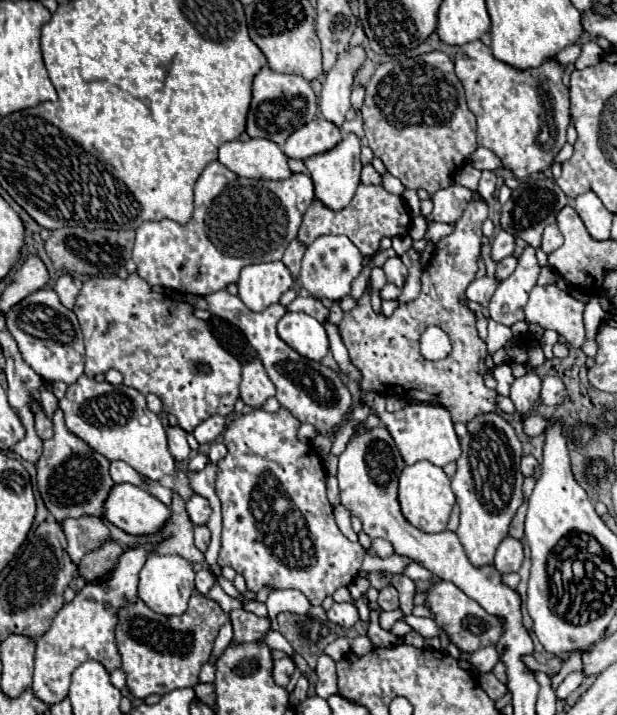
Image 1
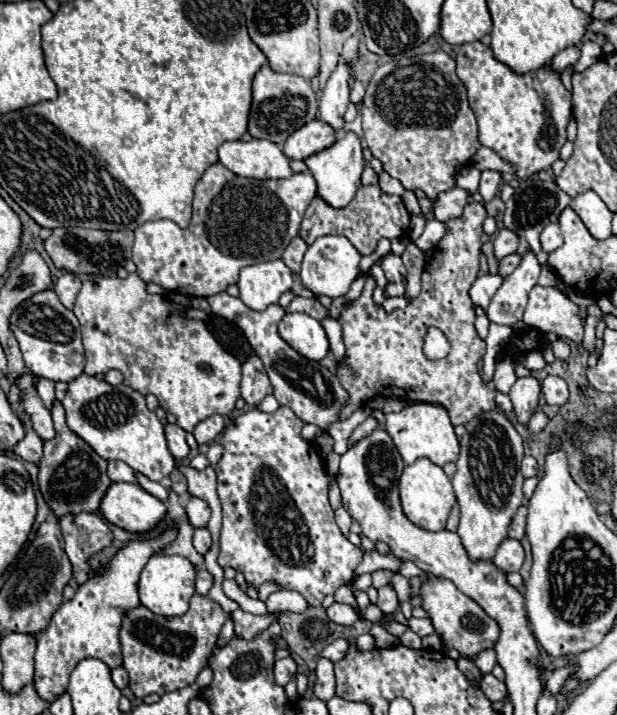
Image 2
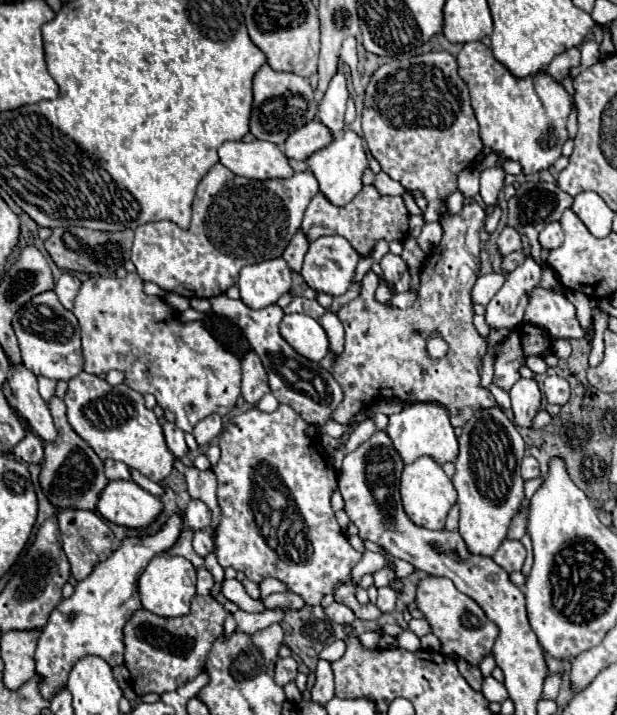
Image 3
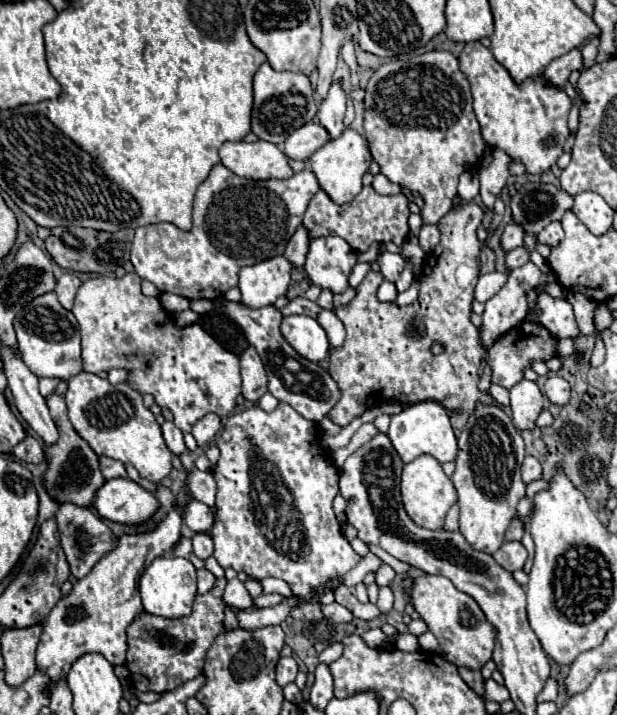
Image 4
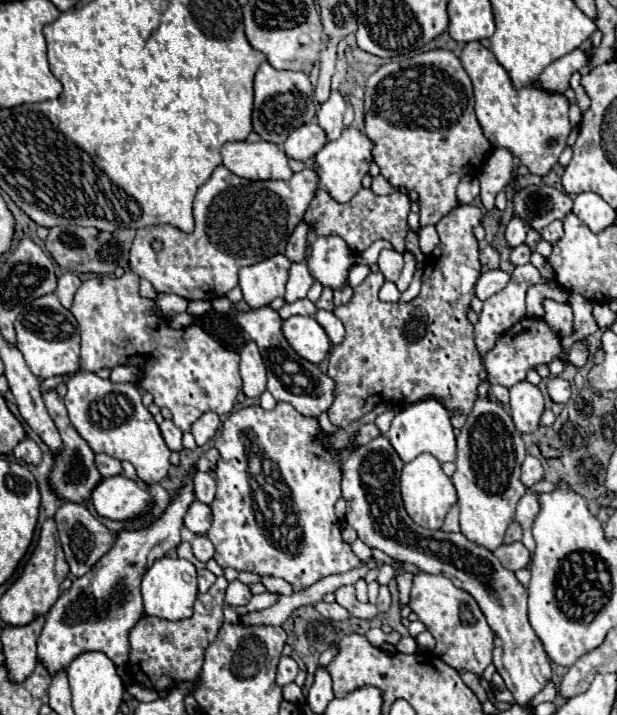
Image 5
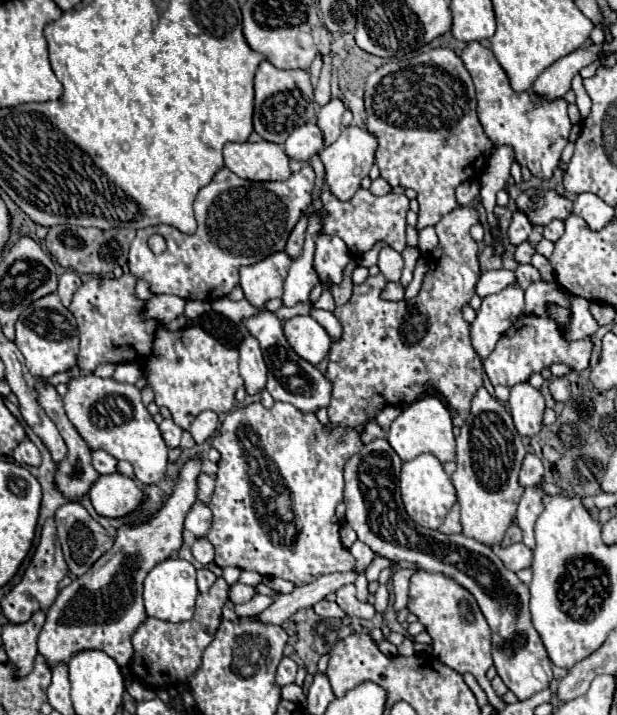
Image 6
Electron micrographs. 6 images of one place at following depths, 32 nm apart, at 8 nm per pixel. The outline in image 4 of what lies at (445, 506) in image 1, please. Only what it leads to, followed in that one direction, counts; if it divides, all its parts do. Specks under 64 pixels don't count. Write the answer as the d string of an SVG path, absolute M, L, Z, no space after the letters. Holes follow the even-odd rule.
M422 454L414 462L404 464L400 488L402 488L402 502L404 502L408 516L416 524L420 524L422 528L428 528L428 530L440 530L444 524L446 512L450 510L452 504L456 504L456 488L454 488L452 480L444 474L440 462L434 460L434 456Z

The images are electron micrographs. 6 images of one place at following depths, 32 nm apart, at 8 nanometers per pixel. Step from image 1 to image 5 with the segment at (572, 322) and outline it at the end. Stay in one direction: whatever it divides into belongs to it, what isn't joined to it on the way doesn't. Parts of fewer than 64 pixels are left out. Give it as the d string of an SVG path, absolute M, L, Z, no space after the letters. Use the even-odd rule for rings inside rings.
M544 300L544 320L560 334L566 336L572 332L572 310L570 304L560 304L554 300Z

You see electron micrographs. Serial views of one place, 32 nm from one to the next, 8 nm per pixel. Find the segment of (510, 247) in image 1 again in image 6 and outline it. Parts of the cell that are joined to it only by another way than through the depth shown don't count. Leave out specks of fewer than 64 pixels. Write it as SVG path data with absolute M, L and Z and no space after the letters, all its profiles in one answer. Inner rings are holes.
M516 210L514 216L512 216L512 224L510 224L510 228L508 228L510 242L518 246L520 242L524 242L524 240L530 236L532 228L534 228L534 224L530 222L530 218L528 218L524 212L518 212L518 210Z

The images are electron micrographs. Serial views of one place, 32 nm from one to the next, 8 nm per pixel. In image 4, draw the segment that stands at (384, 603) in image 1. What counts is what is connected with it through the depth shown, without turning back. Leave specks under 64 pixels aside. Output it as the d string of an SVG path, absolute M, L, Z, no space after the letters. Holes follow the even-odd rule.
M382 586L380 588L380 596L378 596L378 602L376 606L380 608L380 612L388 612L392 608L392 602L394 602L394 596L392 596L392 590L388 586Z

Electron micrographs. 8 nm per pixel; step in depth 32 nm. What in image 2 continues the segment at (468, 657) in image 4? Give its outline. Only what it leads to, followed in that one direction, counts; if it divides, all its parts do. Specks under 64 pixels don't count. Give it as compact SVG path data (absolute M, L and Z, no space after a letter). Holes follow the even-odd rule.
M428 578L422 582L420 588L422 608L428 612L428 618L432 620L432 626L436 634L442 638L444 648L454 648L460 652L460 656L474 660L480 652L494 646L498 640L500 628L498 624L486 616L486 612L466 594L462 594L450 580L446 578Z

